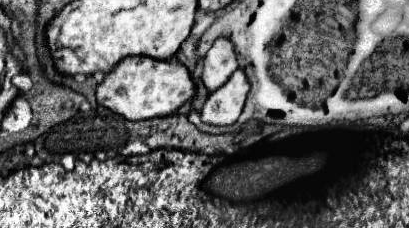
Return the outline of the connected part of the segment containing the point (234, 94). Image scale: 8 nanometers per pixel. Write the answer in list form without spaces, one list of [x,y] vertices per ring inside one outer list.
[[[237,69],[223,87],[211,93],[201,109],[201,121],[209,125],[233,125],[245,105],[249,93],[249,81],[241,69]]]

